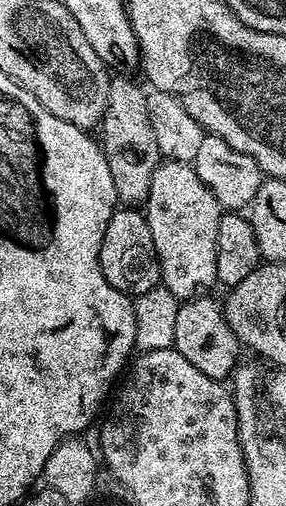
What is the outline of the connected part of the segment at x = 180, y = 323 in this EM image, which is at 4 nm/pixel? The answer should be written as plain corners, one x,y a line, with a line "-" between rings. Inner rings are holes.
203,293
197,299
185,300
179,306
176,313
173,348
180,352
190,364
196,365
196,369
200,369
200,373
204,373
204,377
226,381
233,376
239,366
240,344
236,333
232,333
232,329
228,325
223,304
219,300
217,303
216,300
209,299
210,297
209,294

